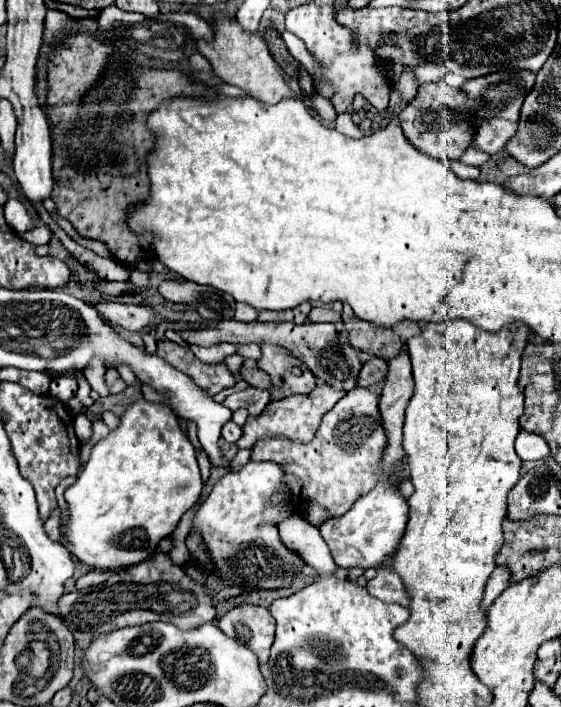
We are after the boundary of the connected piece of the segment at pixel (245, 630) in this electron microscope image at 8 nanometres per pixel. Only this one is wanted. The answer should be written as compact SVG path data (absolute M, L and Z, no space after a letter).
M247 604L233 608L219 620L219 630L229 638L243 640L243 644L257 654L261 664L267 662L275 632L275 620L267 608Z

